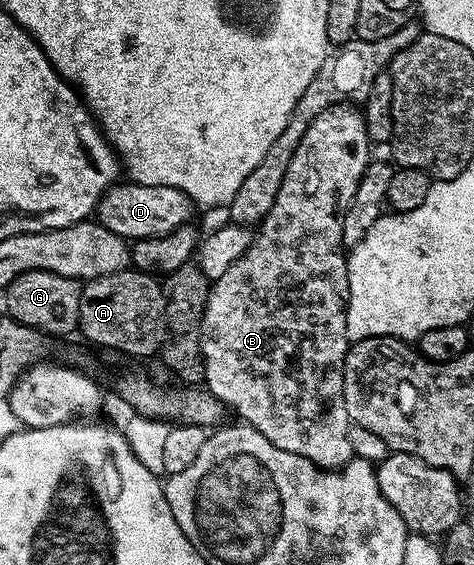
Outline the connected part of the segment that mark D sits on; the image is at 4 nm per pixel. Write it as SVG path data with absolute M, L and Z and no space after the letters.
M130 180L116 181L99 197L97 221L117 236L134 240L136 238L160 238L174 230L188 225L197 207L185 192L168 186L146 186Z

